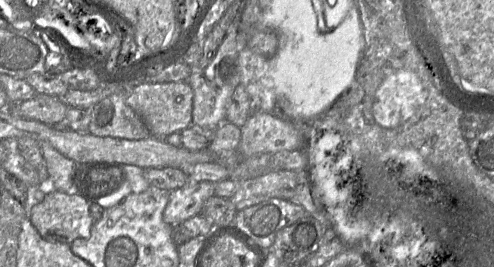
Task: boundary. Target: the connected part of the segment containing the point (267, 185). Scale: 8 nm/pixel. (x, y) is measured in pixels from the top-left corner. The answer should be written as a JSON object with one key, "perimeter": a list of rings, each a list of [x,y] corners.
{"perimeter":[[[307,170],[272,171],[253,179],[240,180],[230,200],[239,211],[271,198],[300,205],[307,213],[322,210]]]}

